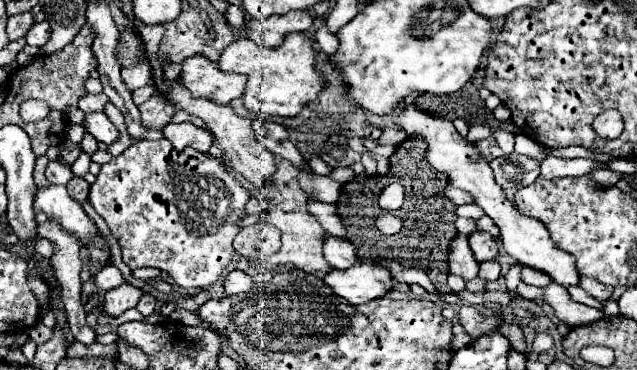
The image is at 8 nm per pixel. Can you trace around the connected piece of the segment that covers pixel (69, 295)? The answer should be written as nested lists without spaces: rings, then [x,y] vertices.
[[[48,219],[46,223],[40,223],[38,225],[38,235],[48,239],[54,249],[52,249],[52,255],[50,255],[50,263],[54,267],[54,275],[62,287],[62,301],[64,301],[64,309],[66,309],[66,315],[68,315],[68,323],[70,323],[70,331],[72,335],[76,337],[76,341],[80,343],[94,343],[96,339],[96,333],[86,325],[86,311],[84,311],[84,303],[80,299],[80,287],[82,287],[82,281],[80,281],[80,271],[82,271],[82,261],[80,261],[80,249],[82,249],[82,243],[78,243],[78,237],[70,231],[64,231],[60,223],[54,223],[52,219]]]

